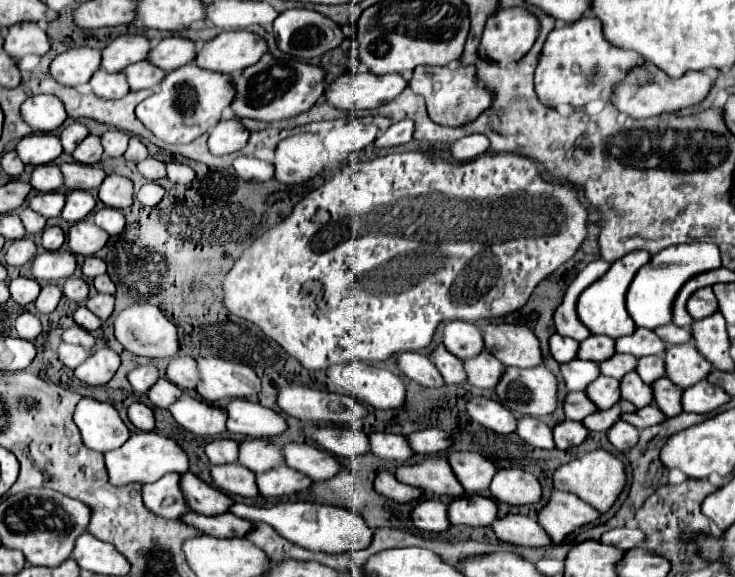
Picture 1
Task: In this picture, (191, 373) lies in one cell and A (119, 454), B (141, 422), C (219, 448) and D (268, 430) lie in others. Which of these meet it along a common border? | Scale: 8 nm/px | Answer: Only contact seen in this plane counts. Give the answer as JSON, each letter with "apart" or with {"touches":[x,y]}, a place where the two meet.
{"A":"apart","B":"apart","C":"apart","D":"apart"}

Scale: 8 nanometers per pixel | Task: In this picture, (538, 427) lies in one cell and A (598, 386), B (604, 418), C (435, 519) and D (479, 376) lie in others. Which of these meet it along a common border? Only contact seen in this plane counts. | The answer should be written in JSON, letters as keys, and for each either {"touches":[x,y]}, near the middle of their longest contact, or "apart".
{"A":"apart","B":"apart","C":"apart","D":"apart"}

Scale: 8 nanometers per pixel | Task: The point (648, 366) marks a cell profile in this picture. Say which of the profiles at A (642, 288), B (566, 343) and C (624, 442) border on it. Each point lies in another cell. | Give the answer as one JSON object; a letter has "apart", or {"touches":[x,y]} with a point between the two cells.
{"A":"apart","B":"apart","C":"apart"}

